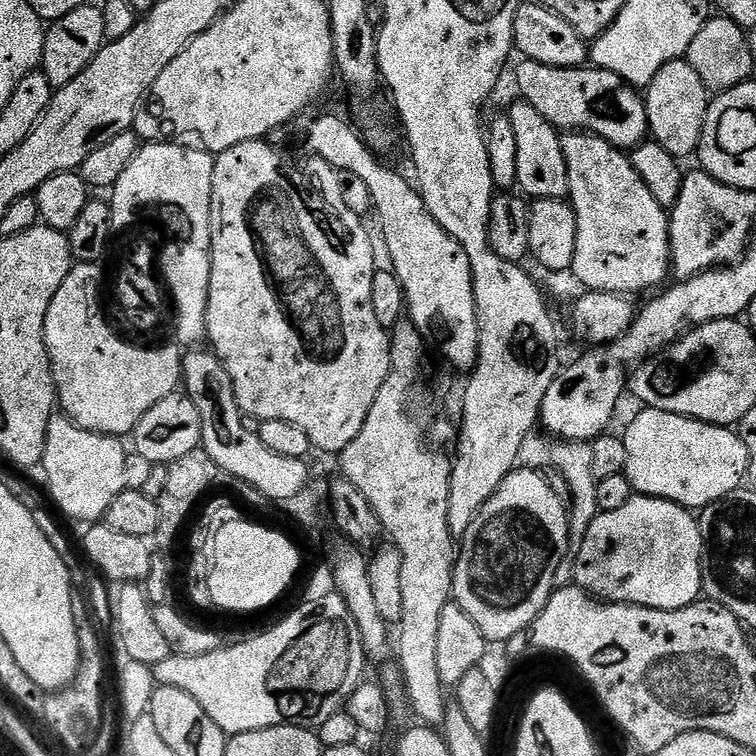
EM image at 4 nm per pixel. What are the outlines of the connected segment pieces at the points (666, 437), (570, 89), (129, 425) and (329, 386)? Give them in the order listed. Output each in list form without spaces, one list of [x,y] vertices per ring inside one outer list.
[[[645,407],[622,432],[626,446],[624,475],[642,496],[657,496],[689,510],[703,510],[737,491],[748,475],[748,451],[731,427]]]
[[[527,58],[519,61],[516,68],[516,88],[519,99],[530,102],[544,118],[558,130],[583,130],[601,136],[615,148],[631,150],[649,139],[648,115],[644,105],[644,96],[631,84],[626,83],[618,74],[610,74],[595,66],[582,68],[559,68],[548,66],[537,60]]]
[[[73,263],[70,274],[66,274],[66,282],[62,282],[62,286],[58,286],[58,294],[54,294],[54,302],[50,302],[50,310],[46,310],[46,326],[44,327],[44,341],[46,342],[46,350],[48,357],[52,363],[52,377],[56,383],[56,395],[58,404],[66,413],[69,420],[76,424],[79,428],[85,428],[91,432],[100,432],[103,436],[114,436],[124,438],[124,435],[135,433],[138,422],[149,412],[154,406],[158,406],[158,402],[162,402],[162,398],[173,395],[177,391],[176,388],[182,384],[182,352],[179,347],[168,348],[161,346],[157,352],[136,352],[136,348],[124,348],[124,344],[120,344],[120,340],[116,340],[116,336],[112,336],[112,332],[108,332],[108,328],[104,328],[104,320],[100,320],[100,312],[96,312],[96,291],[105,287],[104,272],[100,269],[99,263],[81,264]]]
[[[267,139],[242,142],[238,146],[230,146],[230,150],[221,152],[215,157],[216,165],[214,166],[214,178],[212,179],[212,209],[210,210],[210,222],[212,223],[212,269],[210,270],[210,290],[208,291],[208,305],[206,306],[206,326],[208,327],[206,340],[209,345],[212,343],[210,348],[216,359],[221,360],[224,364],[224,368],[232,380],[232,389],[236,395],[237,402],[240,404],[241,413],[245,417],[251,418],[253,416],[256,422],[263,422],[265,420],[290,422],[308,435],[308,441],[317,453],[334,452],[339,454],[346,450],[346,446],[350,446],[350,442],[354,442],[354,438],[358,438],[358,430],[362,430],[362,426],[366,426],[366,414],[370,414],[370,406],[374,406],[374,398],[378,398],[378,390],[382,390],[382,382],[386,382],[388,371],[390,370],[390,346],[392,345],[390,332],[389,329],[382,326],[382,322],[378,322],[378,318],[374,315],[374,302],[370,302],[370,289],[374,287],[374,274],[378,271],[376,252],[372,249],[372,240],[368,237],[368,232],[364,229],[363,222],[360,221],[363,219],[354,210],[350,210],[350,206],[346,206],[344,201],[344,184],[336,169],[330,167],[324,160],[315,158],[291,160],[286,153],[279,152],[274,145],[268,143],[272,142],[269,142]]]

